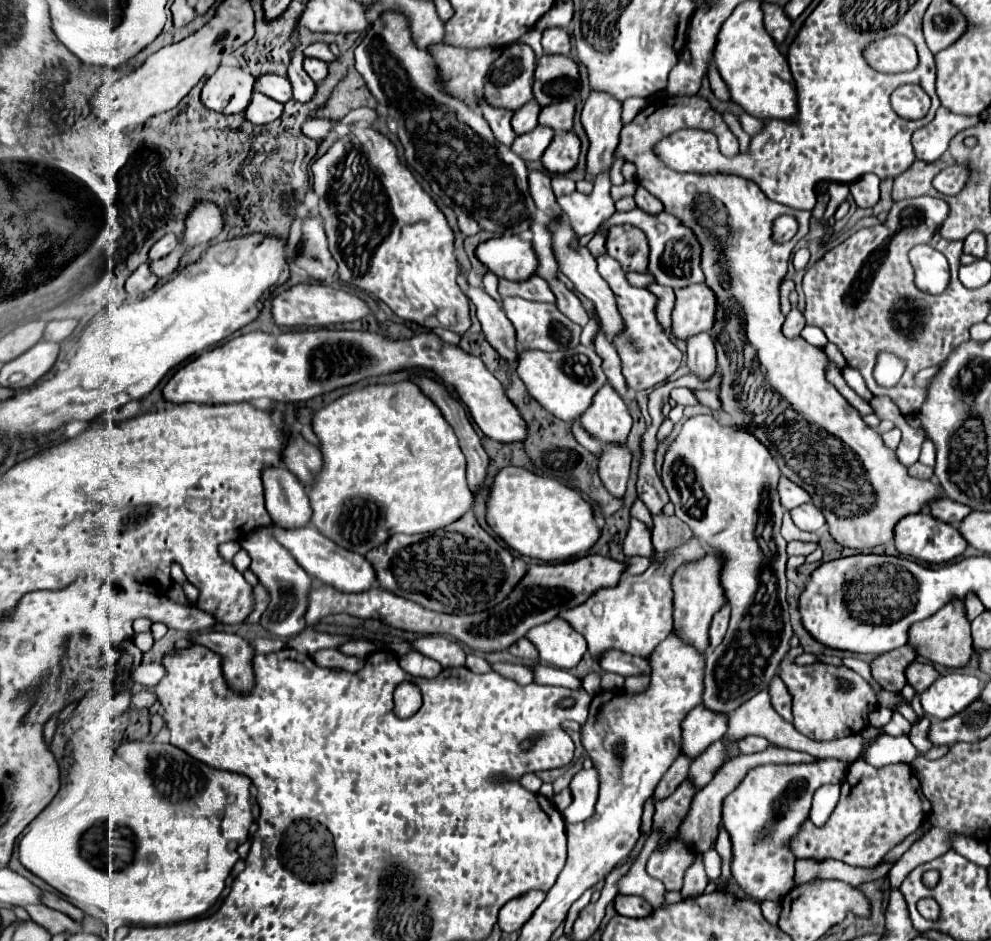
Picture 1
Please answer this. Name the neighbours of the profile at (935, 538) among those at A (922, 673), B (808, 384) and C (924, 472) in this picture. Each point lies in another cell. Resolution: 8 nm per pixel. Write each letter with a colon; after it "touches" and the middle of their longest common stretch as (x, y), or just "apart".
A: apart
B: touches (903, 517)
C: apart

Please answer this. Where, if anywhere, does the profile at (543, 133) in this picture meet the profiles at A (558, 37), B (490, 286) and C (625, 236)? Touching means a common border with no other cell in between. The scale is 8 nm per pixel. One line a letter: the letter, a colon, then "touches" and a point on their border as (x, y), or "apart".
A: apart
B: apart
C: apart

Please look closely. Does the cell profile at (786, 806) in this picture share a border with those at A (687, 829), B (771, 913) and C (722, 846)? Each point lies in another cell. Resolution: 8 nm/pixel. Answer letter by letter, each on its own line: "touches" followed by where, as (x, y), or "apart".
A: touches (751, 769)
B: touches (770, 900)
C: touches (731, 848)

